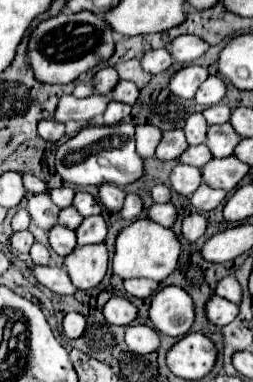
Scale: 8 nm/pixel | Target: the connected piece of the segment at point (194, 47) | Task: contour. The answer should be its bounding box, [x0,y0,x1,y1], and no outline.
[167,34,209,64]

